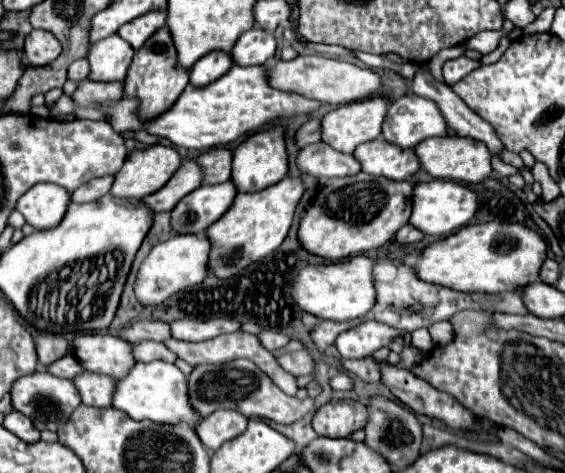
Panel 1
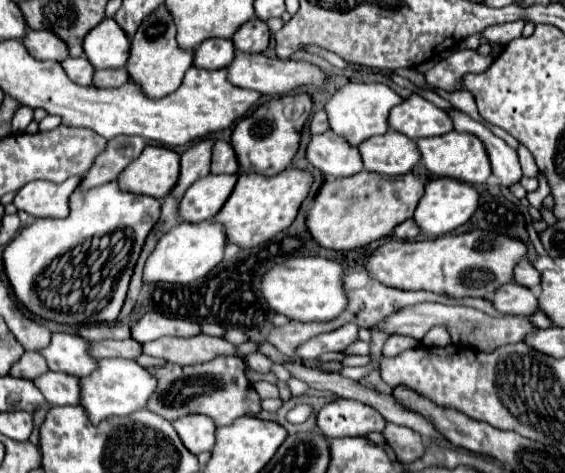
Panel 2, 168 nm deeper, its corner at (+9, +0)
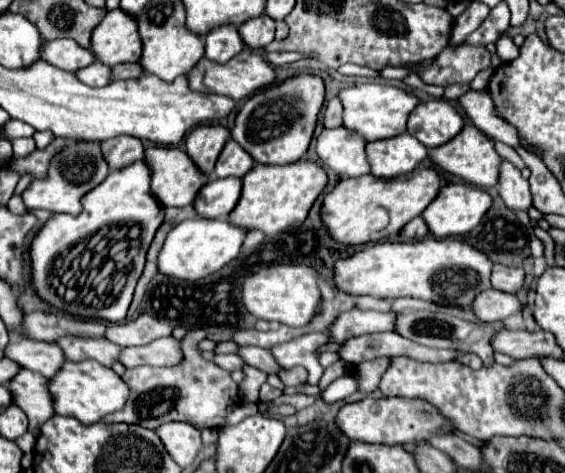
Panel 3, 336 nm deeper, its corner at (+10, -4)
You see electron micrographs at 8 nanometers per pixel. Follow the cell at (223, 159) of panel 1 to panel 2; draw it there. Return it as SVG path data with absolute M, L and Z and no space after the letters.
M217 140L213 144L211 174L235 174L235 172L237 172L237 160L235 160L235 152L231 144Z

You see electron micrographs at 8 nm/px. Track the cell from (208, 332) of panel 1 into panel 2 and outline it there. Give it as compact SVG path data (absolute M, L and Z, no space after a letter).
M147 312L133 328L131 334L137 342L145 344L163 336L177 336L177 338L191 338L201 334L201 324L179 320L179 318L165 318L157 312Z

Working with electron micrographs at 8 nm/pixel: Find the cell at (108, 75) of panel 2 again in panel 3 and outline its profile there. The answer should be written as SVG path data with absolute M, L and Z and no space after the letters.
M138 62L136 64L118 64L112 68L112 80L128 80L128 78L138 78L142 74L144 74L144 70Z

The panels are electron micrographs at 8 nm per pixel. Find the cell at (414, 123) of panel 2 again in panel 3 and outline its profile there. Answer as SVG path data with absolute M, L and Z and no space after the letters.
M448 100L420 102L408 118L408 134L416 136L428 150L452 140L464 128L464 116Z

